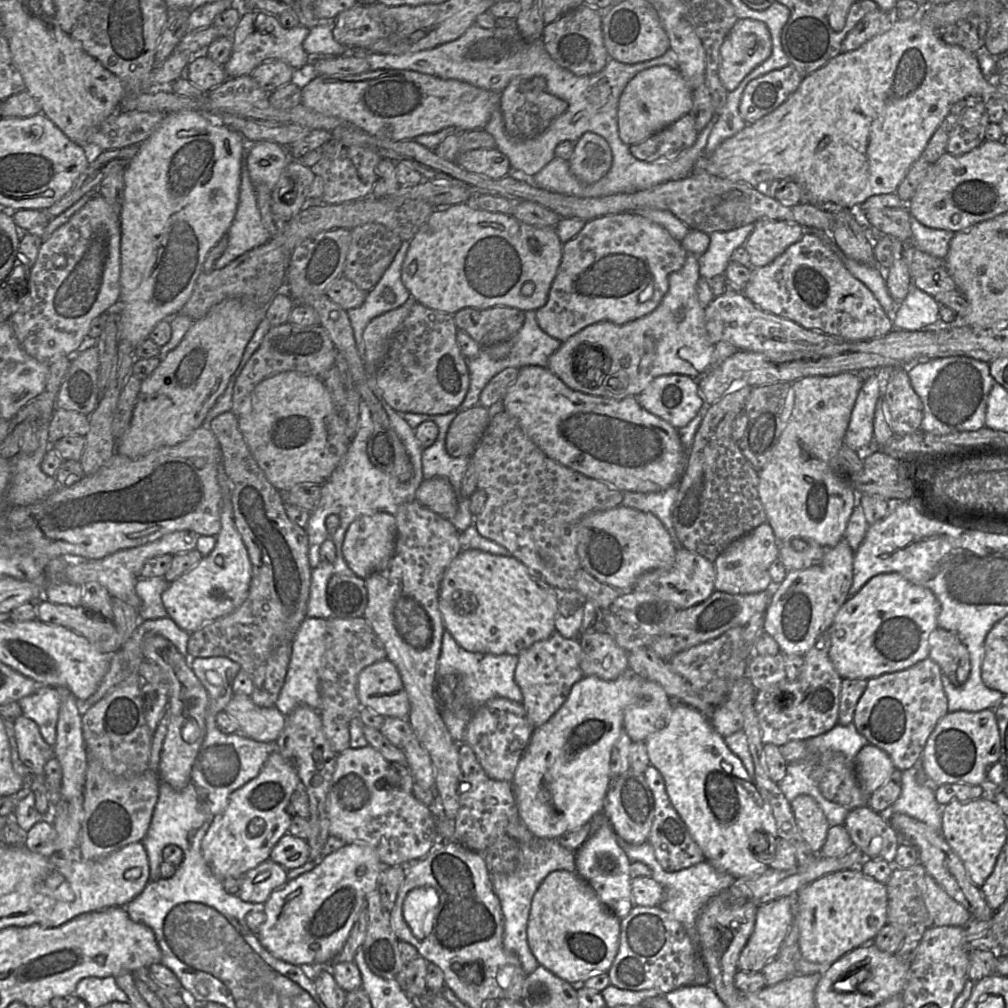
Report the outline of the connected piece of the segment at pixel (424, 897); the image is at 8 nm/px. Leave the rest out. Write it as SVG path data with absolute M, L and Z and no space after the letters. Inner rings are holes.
M431 887L414 889L406 896L403 905L403 918L419 940L422 940L431 931L433 919L426 918L426 916L438 903L438 894Z

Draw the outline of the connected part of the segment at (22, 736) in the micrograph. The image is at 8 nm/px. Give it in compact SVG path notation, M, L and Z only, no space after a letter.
M24 715L14 721L18 753L31 774L44 775L45 764L54 757L54 749L41 736L38 725Z

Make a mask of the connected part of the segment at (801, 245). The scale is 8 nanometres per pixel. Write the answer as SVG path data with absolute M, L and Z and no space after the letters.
M806 231L802 238L796 243L790 245L780 256L778 256L769 265L752 268L749 281L742 292L756 307L765 313L773 314L790 321L793 321L805 329L822 332L827 335L834 336L843 341L862 341L880 338L887 335L894 329L892 316L889 316L885 310L881 307L877 299L874 297L872 292L859 280L857 280L852 274L846 269L841 258L836 254L833 248L825 242L815 232Z

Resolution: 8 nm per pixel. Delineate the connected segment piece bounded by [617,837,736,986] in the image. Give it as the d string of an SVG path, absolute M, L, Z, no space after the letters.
M617 837L617 843L623 849L631 863L641 862L648 866L652 871L651 877L664 887L666 898L659 907L670 914L685 928L694 945L696 953L698 953L695 962L695 975L692 985L709 985L710 977L707 967L699 956L699 936L696 928L697 919L706 904L713 897L731 886L735 882L736 878L728 873L718 871L706 861L679 871L667 872L660 866L655 857L653 847L648 841L640 845L633 845Z

